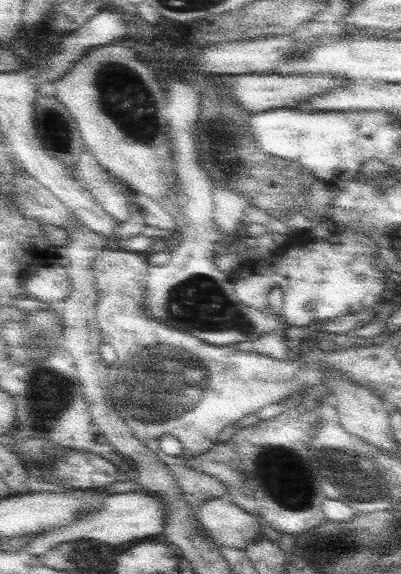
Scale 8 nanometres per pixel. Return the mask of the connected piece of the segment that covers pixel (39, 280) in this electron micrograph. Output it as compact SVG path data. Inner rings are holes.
M54 263L38 268L26 280L28 297L41 300L50 305L63 303L72 292L72 281L67 268Z

